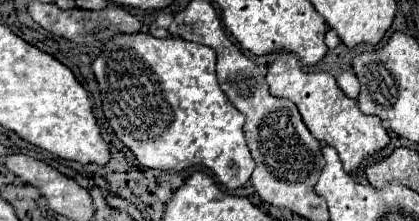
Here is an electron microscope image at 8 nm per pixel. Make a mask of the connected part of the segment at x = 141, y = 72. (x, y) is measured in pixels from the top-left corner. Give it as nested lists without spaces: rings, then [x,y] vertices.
[[[142,31],[114,35],[92,61],[92,71],[102,93],[102,111],[116,137],[136,155],[142,167],[182,171],[190,165],[204,165],[216,175],[220,185],[236,189],[250,179],[256,165],[244,141],[242,125],[246,117],[232,107],[224,91],[218,87],[214,67],[216,53],[212,47],[176,37],[158,39]]]

